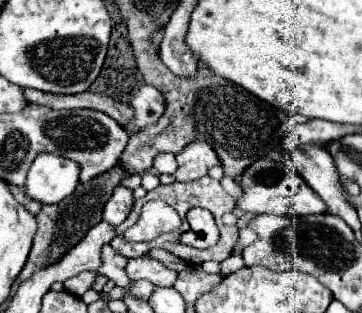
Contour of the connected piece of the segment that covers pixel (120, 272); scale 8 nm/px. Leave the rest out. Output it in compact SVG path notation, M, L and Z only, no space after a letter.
M108 244L102 248L102 260L104 260L104 264L102 264L102 268L98 270L100 274L104 274L106 278L110 278L116 286L120 286L120 288L132 288L132 282L130 282L130 278L126 276L126 258L124 256L118 256Z

